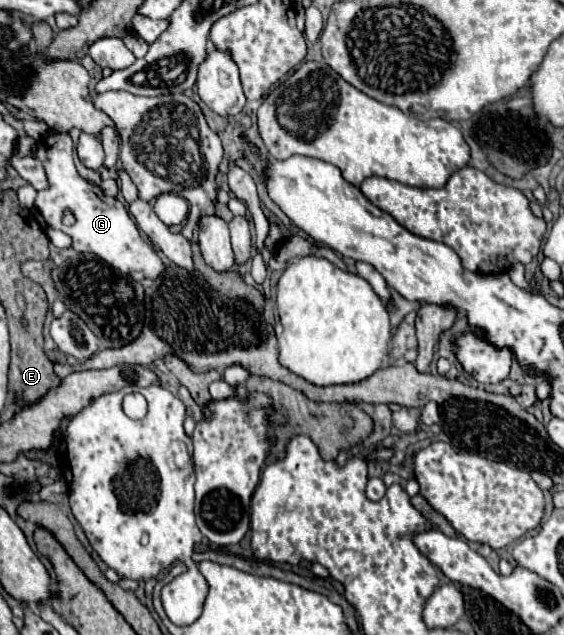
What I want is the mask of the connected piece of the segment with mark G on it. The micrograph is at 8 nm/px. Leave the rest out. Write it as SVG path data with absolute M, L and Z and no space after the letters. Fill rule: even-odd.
M48 132L38 144L36 144L36 152L34 156L42 162L46 176L48 176L48 188L40 190L36 196L36 208L38 212L44 216L44 220L48 222L50 228L62 230L72 238L72 248L76 252L92 252L98 258L106 260L112 268L118 268L120 272L126 272L130 276L136 276L138 280L142 278L150 278L156 280L166 266L162 264L160 256L156 254L156 250L152 248L152 244L140 236L138 226L134 222L134 218L126 212L124 204L118 198L108 198L100 186L86 182L74 166L72 160L72 140L68 134L60 134L60 132ZM70 210L74 214L74 224L66 226L62 222L64 212Z

